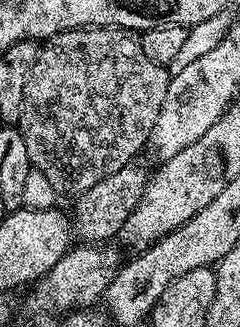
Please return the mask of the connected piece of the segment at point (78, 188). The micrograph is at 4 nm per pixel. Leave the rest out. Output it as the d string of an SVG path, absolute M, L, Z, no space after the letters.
M74 28L50 37L41 45L24 86L23 109L17 122L31 167L40 170L62 198L77 198L100 179L125 168L149 143L149 133L161 112L170 77L165 65L146 56L141 37L133 29Z

